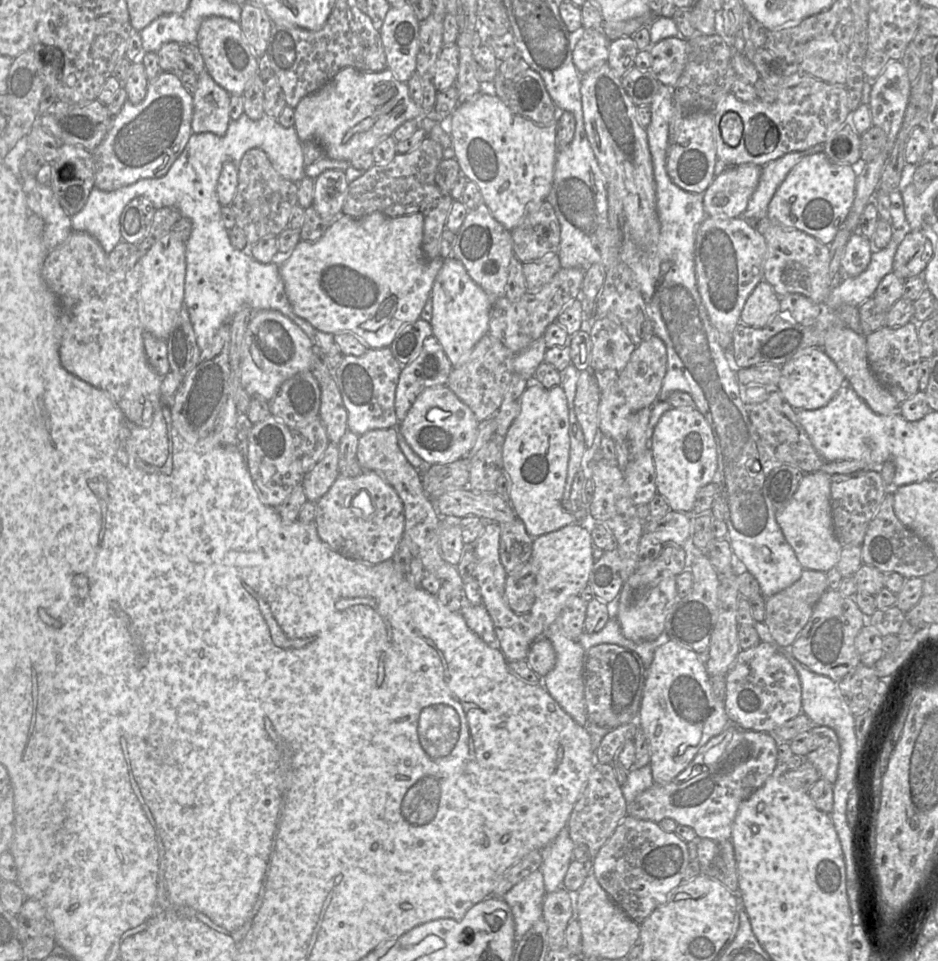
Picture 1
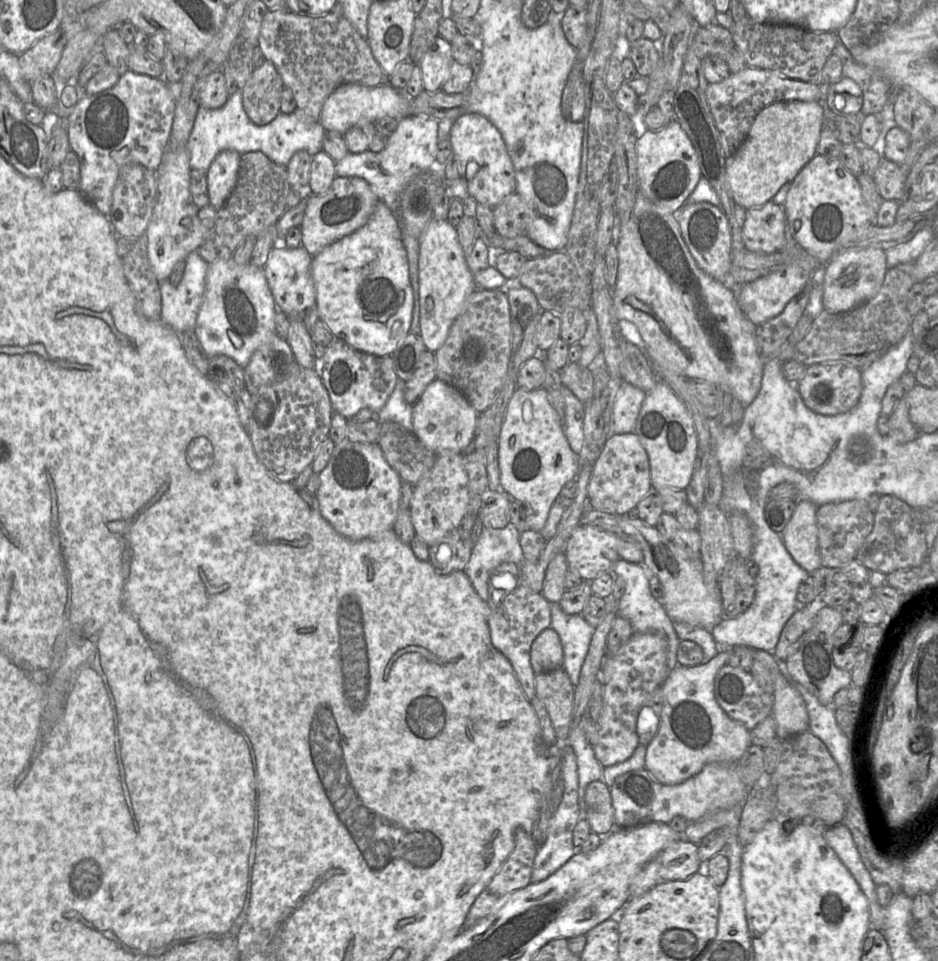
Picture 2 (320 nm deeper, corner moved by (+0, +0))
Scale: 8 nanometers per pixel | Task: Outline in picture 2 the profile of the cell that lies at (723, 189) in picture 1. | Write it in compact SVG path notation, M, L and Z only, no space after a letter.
M779 101L764 107L754 118L739 148L725 160L725 177L735 204L749 209L772 201L785 183L817 153L823 128L824 102Z

